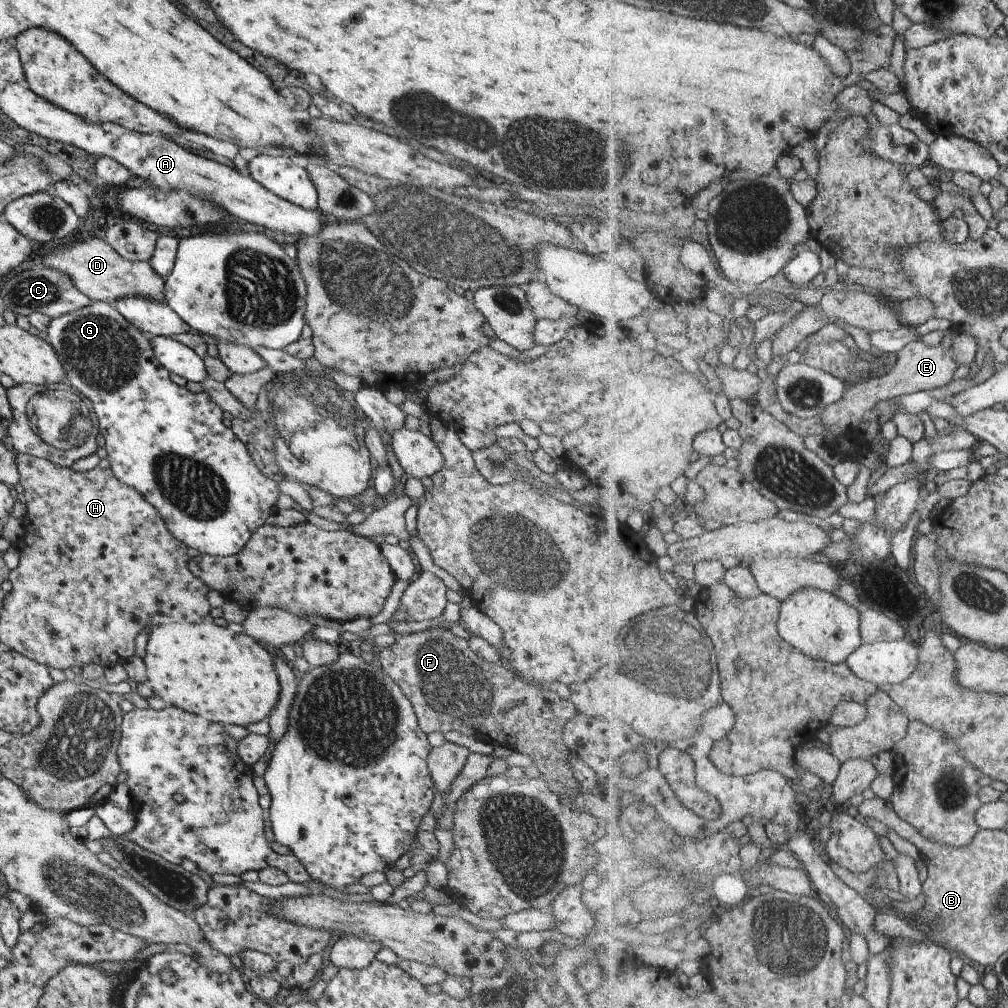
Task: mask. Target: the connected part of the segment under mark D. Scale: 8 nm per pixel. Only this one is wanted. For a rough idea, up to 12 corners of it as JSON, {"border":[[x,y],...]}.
{"border":[[85,235],[51,249],[56,268],[90,300],[125,296],[163,301],[162,278],[148,262],[119,256]]}

